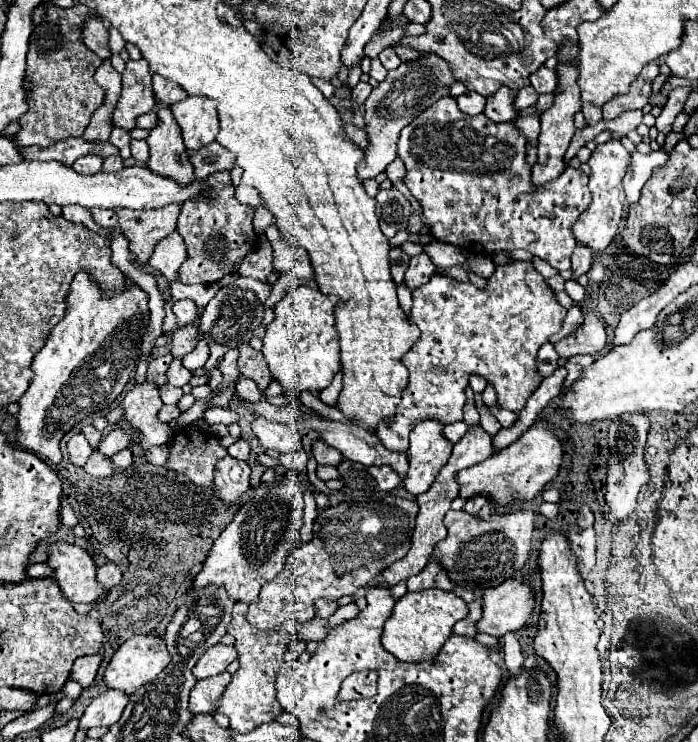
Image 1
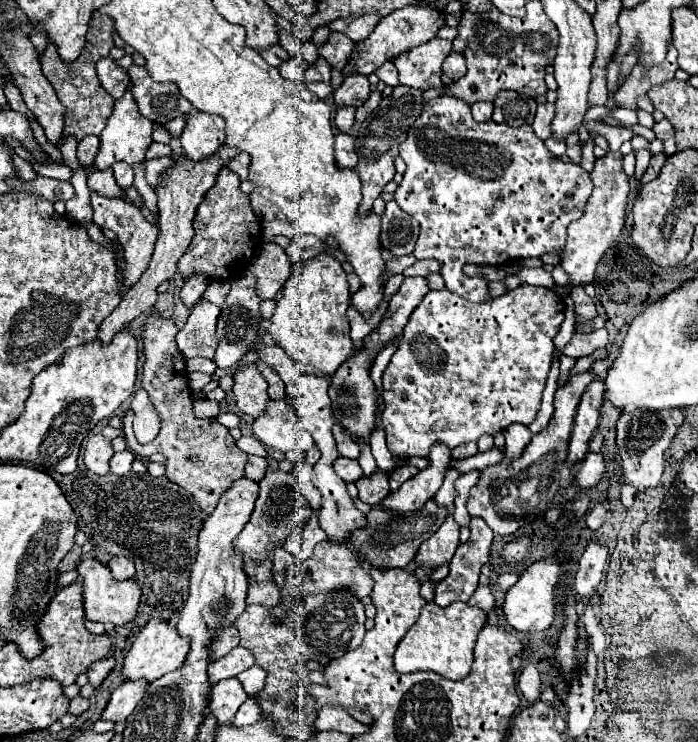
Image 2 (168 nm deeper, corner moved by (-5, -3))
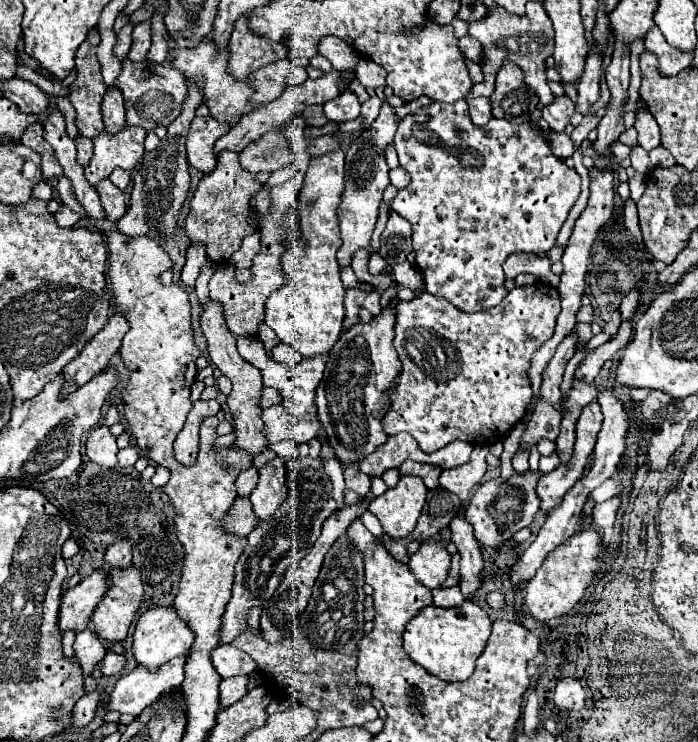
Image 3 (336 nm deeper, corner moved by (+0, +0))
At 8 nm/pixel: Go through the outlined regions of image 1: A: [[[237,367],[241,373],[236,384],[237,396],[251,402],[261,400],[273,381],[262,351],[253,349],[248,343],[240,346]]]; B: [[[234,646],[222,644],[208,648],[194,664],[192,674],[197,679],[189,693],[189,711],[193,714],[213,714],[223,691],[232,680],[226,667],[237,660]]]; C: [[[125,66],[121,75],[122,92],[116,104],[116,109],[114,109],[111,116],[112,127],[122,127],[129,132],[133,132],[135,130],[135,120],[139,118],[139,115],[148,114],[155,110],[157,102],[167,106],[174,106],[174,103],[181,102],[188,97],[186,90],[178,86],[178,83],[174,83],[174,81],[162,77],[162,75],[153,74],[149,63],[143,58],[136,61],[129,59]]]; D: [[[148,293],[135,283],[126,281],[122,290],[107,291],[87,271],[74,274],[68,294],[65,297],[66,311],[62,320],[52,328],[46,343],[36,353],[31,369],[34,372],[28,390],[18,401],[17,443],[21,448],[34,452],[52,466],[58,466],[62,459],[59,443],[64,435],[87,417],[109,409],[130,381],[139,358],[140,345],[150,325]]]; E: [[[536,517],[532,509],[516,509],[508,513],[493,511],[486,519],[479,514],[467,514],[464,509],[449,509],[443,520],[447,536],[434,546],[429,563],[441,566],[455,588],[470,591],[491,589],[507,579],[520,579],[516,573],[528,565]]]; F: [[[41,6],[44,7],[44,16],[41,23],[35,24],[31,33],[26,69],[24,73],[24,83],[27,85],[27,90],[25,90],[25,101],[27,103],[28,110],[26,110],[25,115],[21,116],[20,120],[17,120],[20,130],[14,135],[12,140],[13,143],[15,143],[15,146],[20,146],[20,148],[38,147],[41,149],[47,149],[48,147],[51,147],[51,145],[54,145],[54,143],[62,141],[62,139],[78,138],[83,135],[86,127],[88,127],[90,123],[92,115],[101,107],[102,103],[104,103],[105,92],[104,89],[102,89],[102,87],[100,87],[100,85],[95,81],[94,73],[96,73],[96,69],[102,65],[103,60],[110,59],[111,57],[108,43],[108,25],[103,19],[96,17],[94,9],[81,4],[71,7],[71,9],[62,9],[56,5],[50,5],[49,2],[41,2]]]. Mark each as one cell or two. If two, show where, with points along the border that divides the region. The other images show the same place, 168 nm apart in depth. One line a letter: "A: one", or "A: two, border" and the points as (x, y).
A: two, border (241, 376), (250, 378), (263, 392)
B: two, border (225, 670), (211, 676), (197, 680)
C: two, border (153, 74), (151, 76), (151, 88), (156, 102)
D: one
E: one
F: two, border (95, 17), (88, 17), (81, 24), (80, 36), (82, 41), (99, 58), (103, 59)

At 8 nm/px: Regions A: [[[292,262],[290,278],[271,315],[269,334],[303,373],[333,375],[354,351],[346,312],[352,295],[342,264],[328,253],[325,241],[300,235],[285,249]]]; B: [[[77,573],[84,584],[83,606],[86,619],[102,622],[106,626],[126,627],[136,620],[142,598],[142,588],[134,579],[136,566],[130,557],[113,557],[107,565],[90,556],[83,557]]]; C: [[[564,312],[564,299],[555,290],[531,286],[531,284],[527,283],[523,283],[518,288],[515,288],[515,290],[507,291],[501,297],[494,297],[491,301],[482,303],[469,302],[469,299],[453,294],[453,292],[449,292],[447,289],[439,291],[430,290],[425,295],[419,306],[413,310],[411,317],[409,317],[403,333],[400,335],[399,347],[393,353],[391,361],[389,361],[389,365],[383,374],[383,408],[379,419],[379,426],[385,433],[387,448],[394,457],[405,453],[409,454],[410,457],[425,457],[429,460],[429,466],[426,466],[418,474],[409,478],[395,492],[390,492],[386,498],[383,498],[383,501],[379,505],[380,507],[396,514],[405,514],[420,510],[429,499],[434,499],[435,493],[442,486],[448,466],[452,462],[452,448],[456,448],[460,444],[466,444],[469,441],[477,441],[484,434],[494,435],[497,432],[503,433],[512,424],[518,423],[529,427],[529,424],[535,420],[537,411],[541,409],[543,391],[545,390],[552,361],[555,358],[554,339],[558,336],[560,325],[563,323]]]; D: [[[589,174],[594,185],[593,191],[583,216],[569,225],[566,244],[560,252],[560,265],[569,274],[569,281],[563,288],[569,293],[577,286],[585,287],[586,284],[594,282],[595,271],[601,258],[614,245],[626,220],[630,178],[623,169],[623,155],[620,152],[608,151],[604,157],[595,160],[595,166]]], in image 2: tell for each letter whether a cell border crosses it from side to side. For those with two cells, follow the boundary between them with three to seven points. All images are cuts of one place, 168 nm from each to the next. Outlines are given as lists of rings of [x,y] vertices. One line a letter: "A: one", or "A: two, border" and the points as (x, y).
A: two, border (326, 250), (324, 249), (307, 261), (293, 266)
B: two, border (105, 565), (116, 579), (133, 578)
C: two, border (450, 449), (445, 444), (435, 443), (430, 448), (428, 457)
D: one

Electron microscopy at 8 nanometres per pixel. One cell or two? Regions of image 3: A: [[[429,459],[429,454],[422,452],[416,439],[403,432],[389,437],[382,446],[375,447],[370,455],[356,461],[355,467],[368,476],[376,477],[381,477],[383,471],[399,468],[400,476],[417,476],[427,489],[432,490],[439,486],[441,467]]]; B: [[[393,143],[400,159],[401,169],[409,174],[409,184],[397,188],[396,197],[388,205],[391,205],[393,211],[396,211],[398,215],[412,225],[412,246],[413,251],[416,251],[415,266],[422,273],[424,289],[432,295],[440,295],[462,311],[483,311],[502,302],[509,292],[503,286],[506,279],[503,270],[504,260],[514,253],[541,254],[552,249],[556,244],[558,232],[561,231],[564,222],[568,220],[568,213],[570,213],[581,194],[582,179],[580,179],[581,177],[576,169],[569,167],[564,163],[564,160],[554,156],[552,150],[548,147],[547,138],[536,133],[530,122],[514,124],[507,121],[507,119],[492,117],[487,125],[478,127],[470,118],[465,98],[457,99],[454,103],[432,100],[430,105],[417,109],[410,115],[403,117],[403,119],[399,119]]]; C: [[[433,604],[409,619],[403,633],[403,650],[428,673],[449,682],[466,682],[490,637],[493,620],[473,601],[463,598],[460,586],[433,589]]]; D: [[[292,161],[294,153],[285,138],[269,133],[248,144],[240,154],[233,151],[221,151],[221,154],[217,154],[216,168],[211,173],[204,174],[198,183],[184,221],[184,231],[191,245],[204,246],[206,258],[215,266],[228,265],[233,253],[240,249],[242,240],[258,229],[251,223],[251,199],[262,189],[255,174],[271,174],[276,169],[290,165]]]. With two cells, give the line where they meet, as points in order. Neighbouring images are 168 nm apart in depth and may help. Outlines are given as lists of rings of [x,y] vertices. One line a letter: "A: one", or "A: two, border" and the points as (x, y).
A: two, border (429, 460), (414, 461), (409, 459), (405, 460), (398, 467)
B: one
C: two, border (465, 600), (453, 607), (432, 604)
D: two, border (239, 154), (239, 165), (254, 174)

